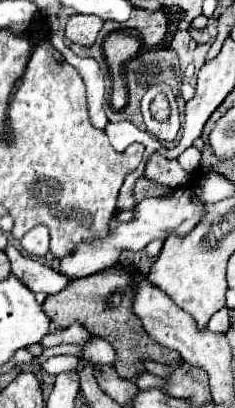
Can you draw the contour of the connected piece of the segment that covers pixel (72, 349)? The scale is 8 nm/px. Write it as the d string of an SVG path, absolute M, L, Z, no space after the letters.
M62 344L59 346L55 346L49 349L45 349L44 352L40 356L36 357L35 364L41 365L45 360L49 357L56 355L73 355L77 358L81 356L81 352L79 351L79 346L75 344Z

